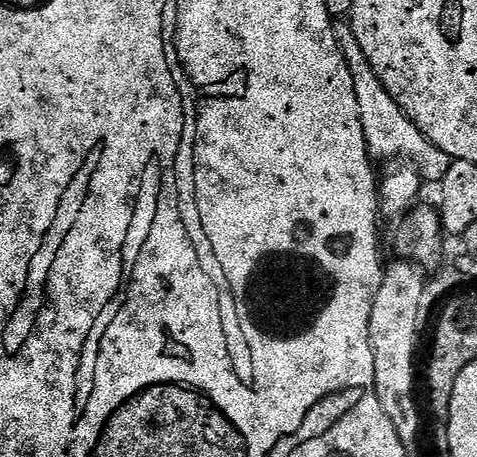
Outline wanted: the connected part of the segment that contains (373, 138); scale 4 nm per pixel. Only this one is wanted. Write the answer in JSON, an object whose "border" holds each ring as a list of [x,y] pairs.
{"border":[[[338,20],[335,28],[341,53],[351,71],[351,83],[355,87],[355,99],[359,103],[359,119],[363,123],[363,135],[369,148],[370,158],[378,162],[379,160],[392,162],[394,159],[404,159],[419,170],[426,182],[440,183],[443,175],[447,175],[447,167],[451,160],[449,156],[439,151],[439,147],[432,145],[419,131],[419,127],[415,127],[415,123],[407,119],[399,103],[391,99],[383,83],[373,74],[371,63],[367,63],[367,55],[363,55],[363,47],[359,47],[359,39],[355,39],[353,27],[348,20]]]}

